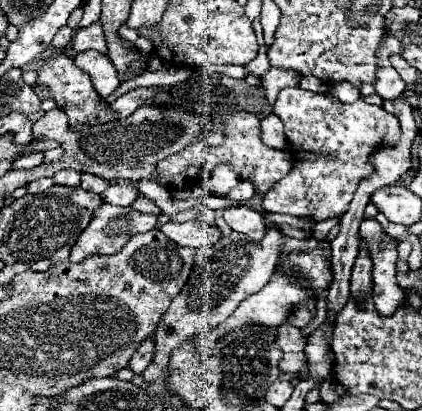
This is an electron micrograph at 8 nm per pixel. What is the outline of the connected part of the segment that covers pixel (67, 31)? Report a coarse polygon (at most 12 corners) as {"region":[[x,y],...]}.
{"region":[[62,26],[52,40],[54,48],[64,48],[72,40],[74,30]]}

